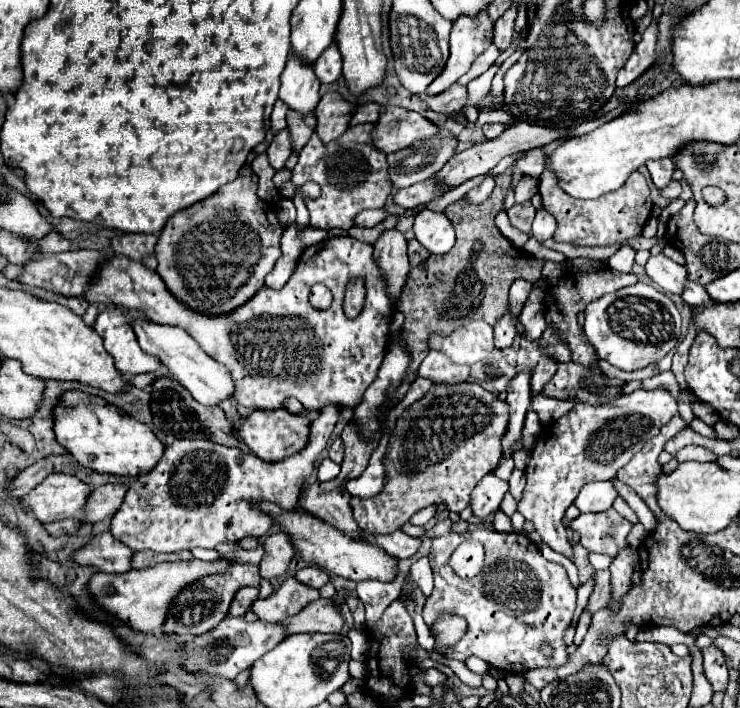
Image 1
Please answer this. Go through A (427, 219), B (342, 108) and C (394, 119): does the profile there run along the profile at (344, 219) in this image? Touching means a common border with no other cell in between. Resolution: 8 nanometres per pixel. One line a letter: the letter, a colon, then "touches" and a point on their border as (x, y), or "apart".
A: apart
B: touches (328, 142)
C: touches (371, 143)

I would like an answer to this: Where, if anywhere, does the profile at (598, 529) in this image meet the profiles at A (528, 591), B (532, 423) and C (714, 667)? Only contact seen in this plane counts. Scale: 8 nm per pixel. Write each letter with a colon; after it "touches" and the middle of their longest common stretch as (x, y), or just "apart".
A: apart
B: apart
C: apart

